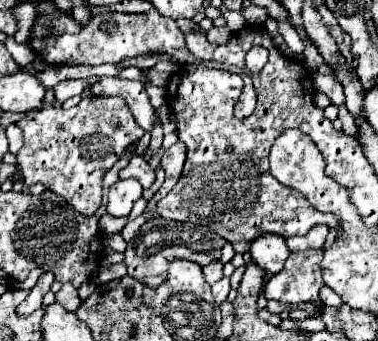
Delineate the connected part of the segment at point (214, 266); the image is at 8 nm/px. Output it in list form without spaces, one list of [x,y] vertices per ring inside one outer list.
[[[211,262],[203,268],[203,274],[205,274],[205,280],[207,284],[215,284],[217,280],[223,278],[223,262]]]

